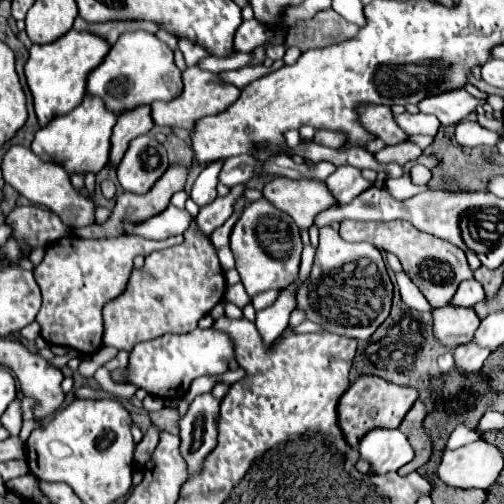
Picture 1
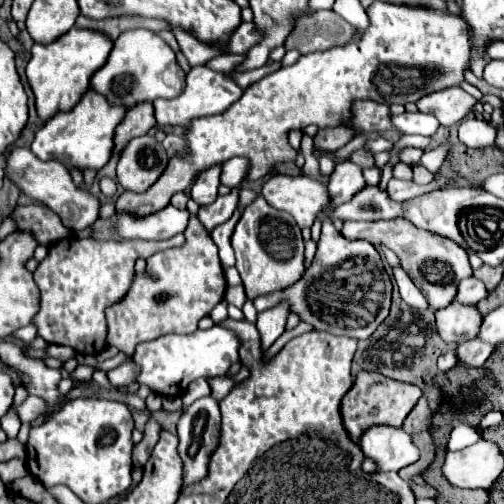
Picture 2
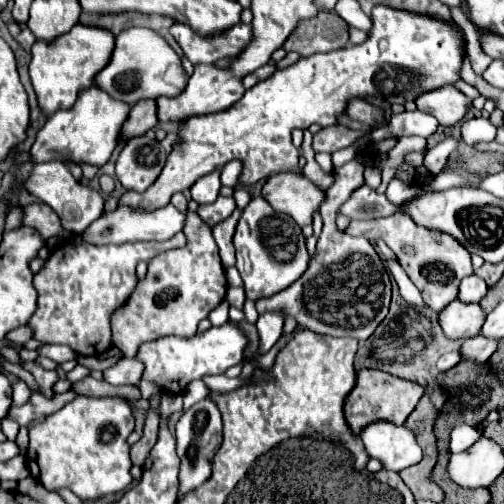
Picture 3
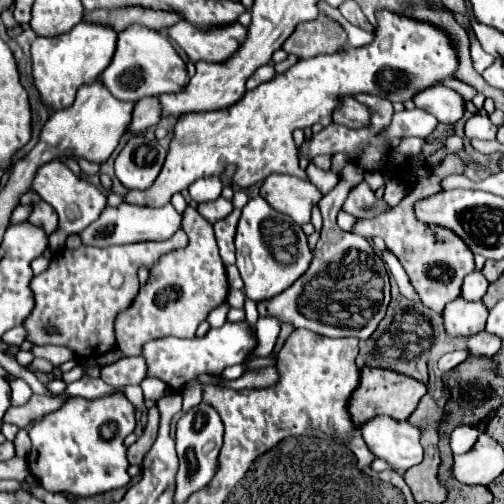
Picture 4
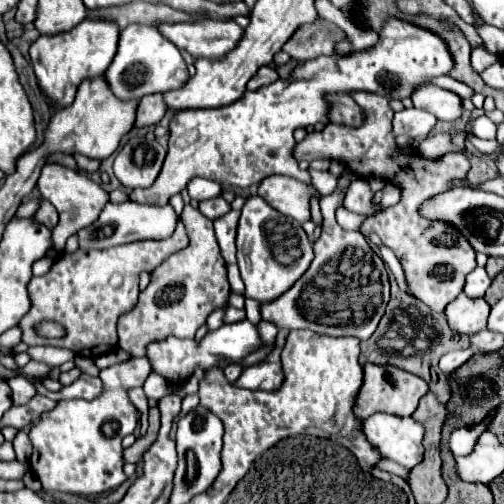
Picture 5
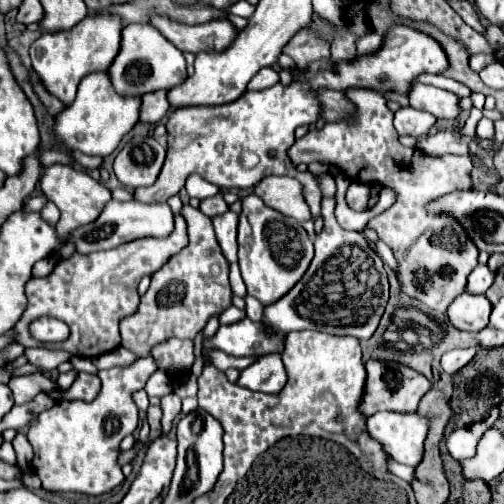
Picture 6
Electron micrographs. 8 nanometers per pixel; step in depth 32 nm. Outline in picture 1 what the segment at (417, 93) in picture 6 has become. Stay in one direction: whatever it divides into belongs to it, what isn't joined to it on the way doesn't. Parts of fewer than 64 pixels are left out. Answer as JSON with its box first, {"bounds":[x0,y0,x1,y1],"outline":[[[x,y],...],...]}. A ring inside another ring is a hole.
{"bounds":[418,88,486,126],"outline":[[[460,88],[460,90],[444,92],[440,96],[428,96],[418,104],[418,108],[422,114],[434,114],[440,120],[440,124],[450,126],[452,122],[454,124],[462,122],[468,114],[476,112],[476,108],[482,106],[484,102],[486,100],[478,100]]]}

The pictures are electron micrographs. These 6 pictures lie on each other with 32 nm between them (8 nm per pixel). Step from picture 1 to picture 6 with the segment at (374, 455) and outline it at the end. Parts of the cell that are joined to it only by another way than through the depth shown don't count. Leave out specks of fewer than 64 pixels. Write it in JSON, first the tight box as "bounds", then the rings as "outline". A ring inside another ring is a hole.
{"bounds":[366,412,428,466],"outline":[[[376,412],[366,420],[368,434],[376,440],[388,458],[406,464],[418,466],[424,454],[424,438],[428,432],[426,418],[398,412]]]}

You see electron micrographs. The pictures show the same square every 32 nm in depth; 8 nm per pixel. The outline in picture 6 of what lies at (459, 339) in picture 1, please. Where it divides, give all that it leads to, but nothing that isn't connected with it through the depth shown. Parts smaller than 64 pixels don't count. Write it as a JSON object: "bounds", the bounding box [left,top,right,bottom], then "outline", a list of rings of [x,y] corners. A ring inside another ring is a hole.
{"bounds":[448,292,492,332],"outline":[[[462,292],[450,306],[448,306],[448,318],[454,328],[460,328],[462,332],[480,332],[488,326],[492,304],[486,296],[472,296],[468,292]]]}

